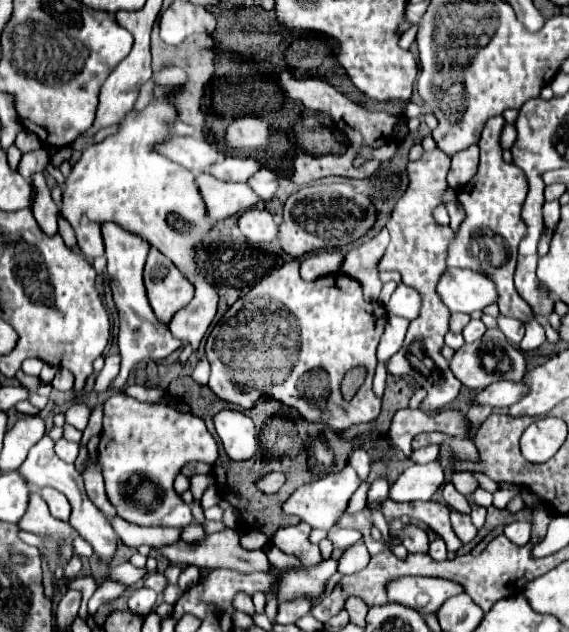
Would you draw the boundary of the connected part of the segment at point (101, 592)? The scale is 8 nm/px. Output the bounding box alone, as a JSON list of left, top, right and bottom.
[88,581,126,615]

